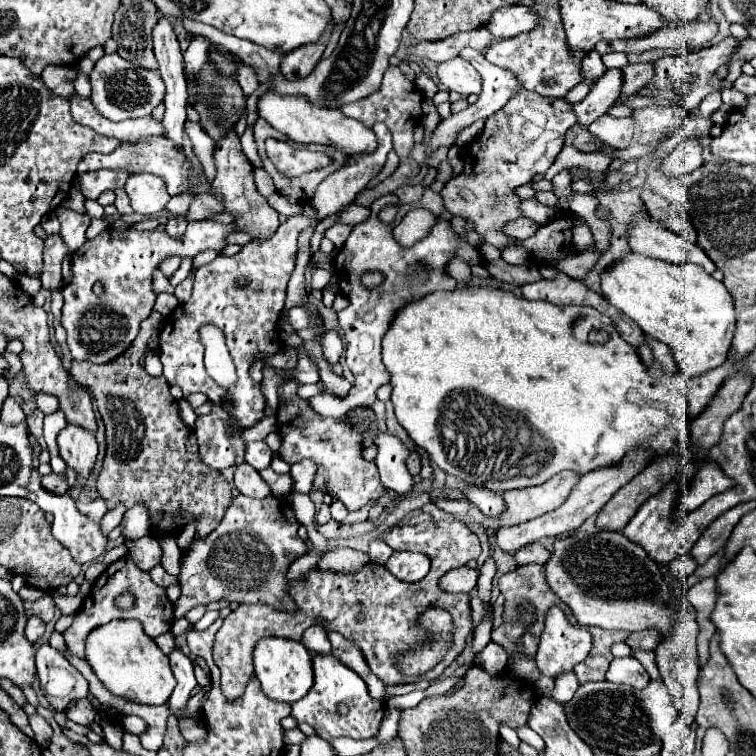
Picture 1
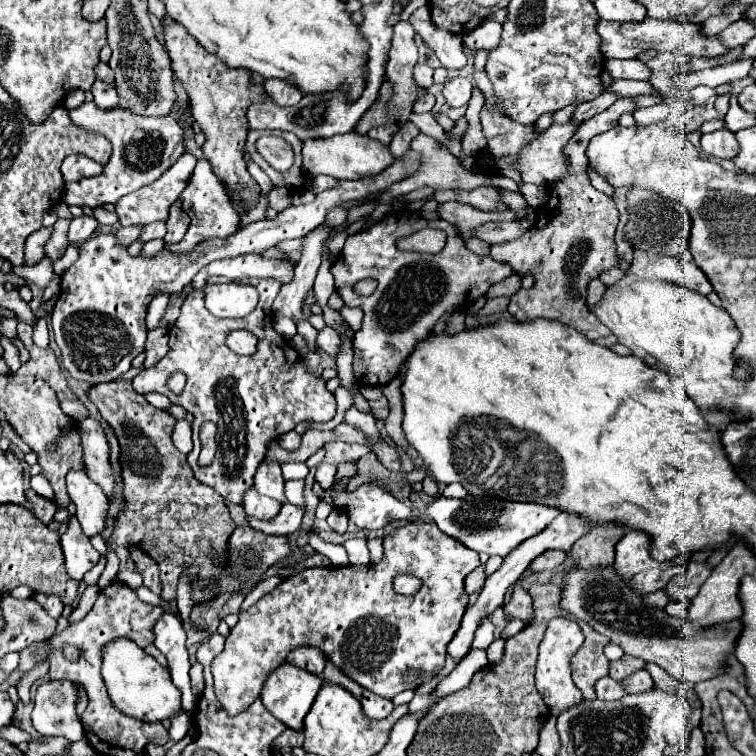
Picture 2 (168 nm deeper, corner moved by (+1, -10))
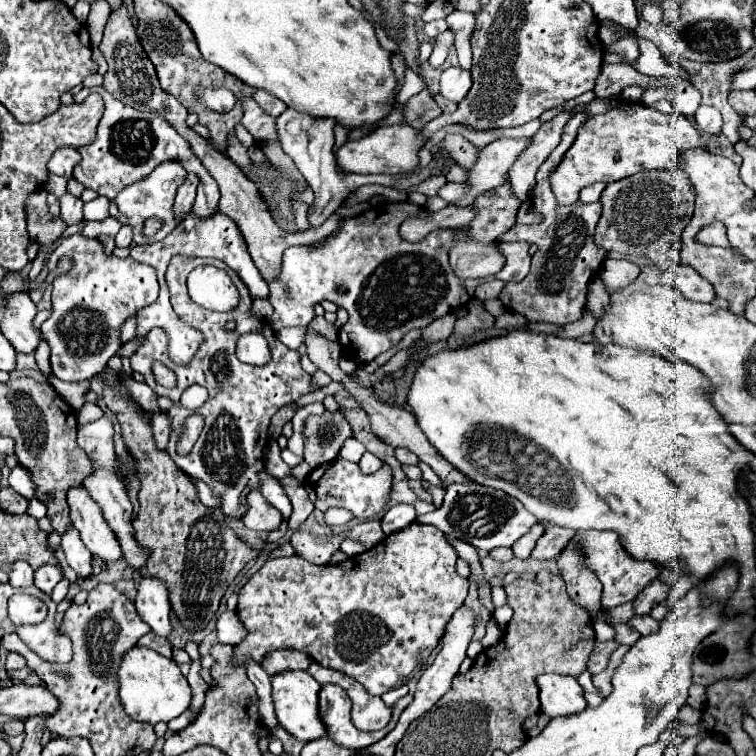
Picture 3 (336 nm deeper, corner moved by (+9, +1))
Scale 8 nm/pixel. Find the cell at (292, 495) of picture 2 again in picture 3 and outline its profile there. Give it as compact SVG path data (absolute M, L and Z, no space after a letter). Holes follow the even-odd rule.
M270 439L268 447L264 449L264 467L266 467L274 477L280 477L280 479L290 477L292 467L288 467L288 465L282 461L282 457L280 457L280 447L278 447L276 439Z

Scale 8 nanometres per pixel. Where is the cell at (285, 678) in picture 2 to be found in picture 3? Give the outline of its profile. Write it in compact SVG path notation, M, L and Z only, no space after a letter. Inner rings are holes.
M282 671L272 675L272 701L276 707L278 723L300 741L314 741L324 737L324 725L320 725L320 715L316 713L316 693L320 683L306 671Z

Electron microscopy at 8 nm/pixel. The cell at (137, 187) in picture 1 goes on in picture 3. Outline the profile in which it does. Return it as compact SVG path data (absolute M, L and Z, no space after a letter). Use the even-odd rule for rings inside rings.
M164 161L160 163L148 177L128 185L126 189L122 189L112 201L110 201L110 215L114 219L118 219L122 225L130 225L134 227L134 243L142 245L142 243L150 243L150 237L144 235L144 221L148 217L160 217L162 219L162 229L154 235L154 241L160 241L164 239L172 229L174 225L178 223L178 219L172 215L172 203L174 203L174 195L176 195L176 189L184 183L186 179L186 171L184 167L178 163L178 161Z

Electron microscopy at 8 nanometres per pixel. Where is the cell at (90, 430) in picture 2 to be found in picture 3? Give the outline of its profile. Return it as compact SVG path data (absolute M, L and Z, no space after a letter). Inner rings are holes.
M102 417L98 421L86 423L82 427L78 427L78 445L86 451L86 455L90 457L94 469L92 473L84 479L84 487L92 493L92 499L102 507L104 517L108 521L108 525L112 527L112 531L118 537L118 543L122 547L124 553L124 561L134 569L134 571L142 571L146 567L146 559L148 553L144 549L140 549L132 537L132 503L126 495L126 487L120 481L118 473L116 473L116 455L114 455L114 445L112 445L112 423Z

